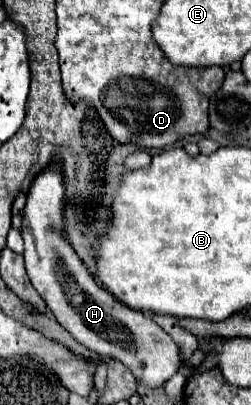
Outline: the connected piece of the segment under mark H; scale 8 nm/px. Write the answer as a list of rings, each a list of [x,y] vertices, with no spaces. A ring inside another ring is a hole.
[[[54,155],[48,169],[38,173],[26,193],[28,201],[22,215],[24,261],[28,277],[42,293],[46,307],[54,313],[58,323],[90,351],[124,363],[136,381],[150,389],[164,387],[184,363],[184,353],[174,339],[144,313],[138,313],[118,303],[106,289],[102,289],[88,273],[86,265],[64,235],[64,161]],[[124,333],[132,335],[132,343],[124,343]]]

